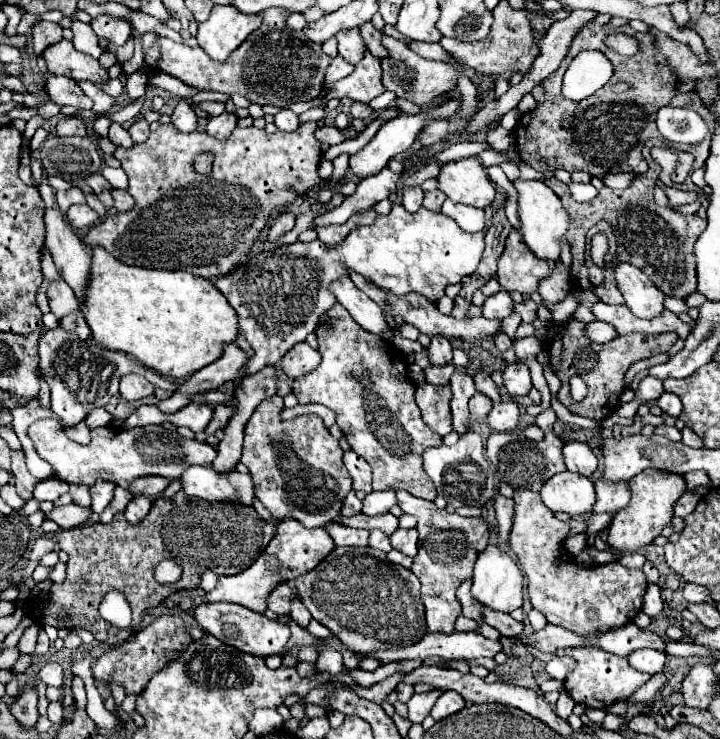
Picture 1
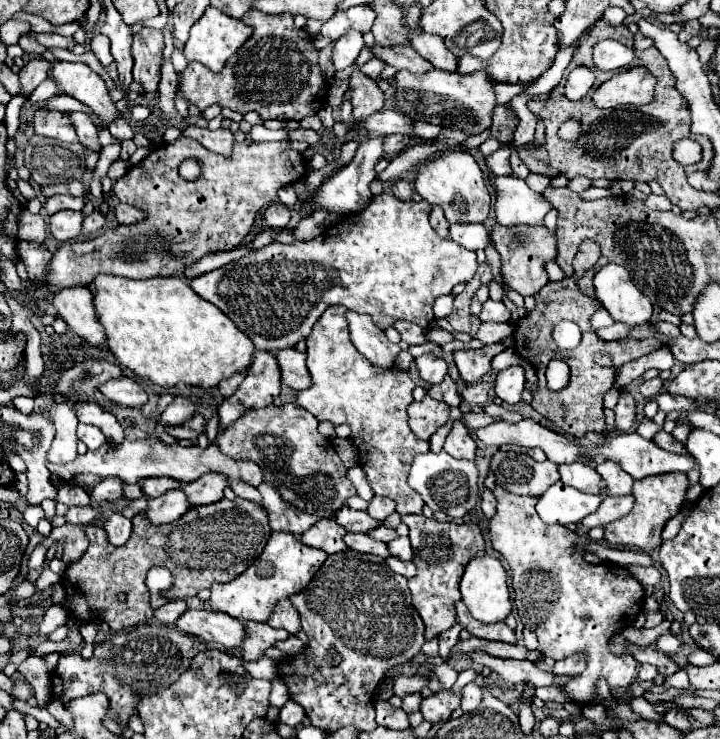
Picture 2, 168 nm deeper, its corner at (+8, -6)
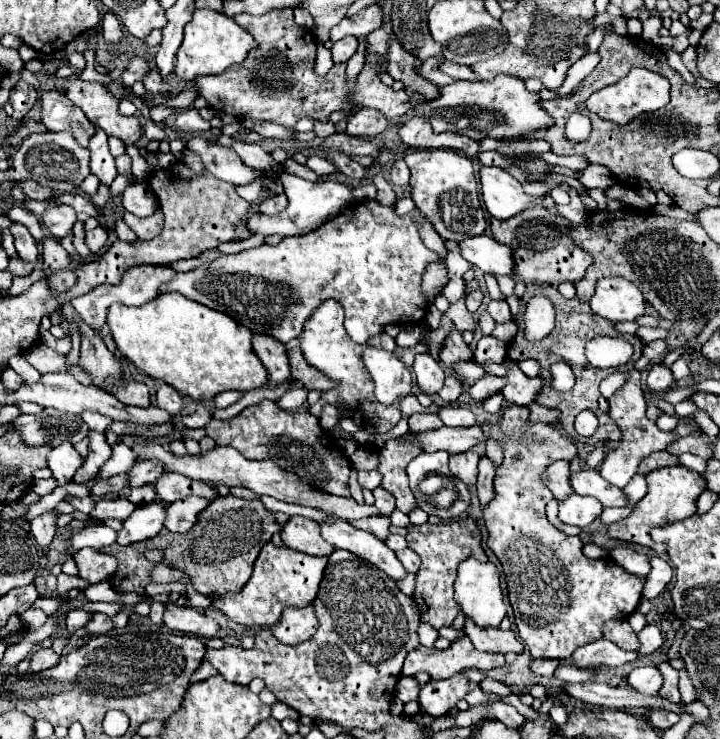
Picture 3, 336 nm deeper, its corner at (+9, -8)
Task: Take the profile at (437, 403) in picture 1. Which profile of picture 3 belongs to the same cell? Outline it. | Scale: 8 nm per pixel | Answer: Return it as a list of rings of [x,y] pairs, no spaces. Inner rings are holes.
[[[417,413],[409,417],[409,431],[411,433],[423,433],[431,429],[439,429],[443,421],[435,413]]]

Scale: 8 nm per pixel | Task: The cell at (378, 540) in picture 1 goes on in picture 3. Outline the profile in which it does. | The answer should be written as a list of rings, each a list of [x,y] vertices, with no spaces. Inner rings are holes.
[[[343,519],[321,521],[319,527],[321,527],[321,537],[327,543],[331,543],[335,549],[351,551],[353,555],[369,561],[371,565],[375,565],[377,569],[387,573],[389,579],[399,581],[405,577],[405,569],[395,559],[395,553],[383,541],[373,537],[371,533],[355,529],[351,523],[343,521]]]

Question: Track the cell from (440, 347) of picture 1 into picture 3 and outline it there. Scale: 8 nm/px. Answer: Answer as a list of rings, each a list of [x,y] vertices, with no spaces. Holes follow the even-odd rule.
[[[427,353],[417,355],[415,363],[413,363],[413,371],[415,371],[415,377],[417,377],[417,385],[423,393],[435,395],[443,387],[445,373],[443,373],[439,361],[433,359],[431,355],[427,355]]]

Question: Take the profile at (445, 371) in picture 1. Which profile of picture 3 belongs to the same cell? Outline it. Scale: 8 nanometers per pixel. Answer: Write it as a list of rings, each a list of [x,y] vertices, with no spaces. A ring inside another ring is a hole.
[[[449,375],[449,377],[445,379],[443,389],[439,391],[439,397],[441,397],[445,403],[453,403],[453,401],[457,401],[459,395],[461,395],[461,381],[459,381],[455,375]]]

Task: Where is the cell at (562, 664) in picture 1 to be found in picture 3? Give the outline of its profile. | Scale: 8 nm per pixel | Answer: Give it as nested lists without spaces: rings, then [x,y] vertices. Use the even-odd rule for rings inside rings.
[[[599,639],[599,641],[593,641],[589,645],[579,647],[573,653],[573,659],[575,659],[577,667],[581,667],[581,665],[621,667],[621,665],[625,665],[629,661],[635,661],[637,653],[635,651],[625,651],[625,649],[617,647],[615,643],[611,643],[607,639]]]

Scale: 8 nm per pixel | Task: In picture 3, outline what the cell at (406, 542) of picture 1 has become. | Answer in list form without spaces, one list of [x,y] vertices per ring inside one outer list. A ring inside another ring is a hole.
[[[405,549],[405,551],[397,551],[397,559],[403,563],[403,567],[409,571],[409,573],[417,573],[419,571],[419,565],[421,565],[421,559],[415,551],[411,549]]]

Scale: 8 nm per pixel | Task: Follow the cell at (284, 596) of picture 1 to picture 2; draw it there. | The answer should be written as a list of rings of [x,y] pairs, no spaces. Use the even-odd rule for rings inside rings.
[[[282,599],[282,601],[278,601],[278,605],[274,605],[272,615],[268,619],[268,625],[270,627],[282,627],[288,633],[298,633],[300,631],[300,615],[292,607],[290,599]]]

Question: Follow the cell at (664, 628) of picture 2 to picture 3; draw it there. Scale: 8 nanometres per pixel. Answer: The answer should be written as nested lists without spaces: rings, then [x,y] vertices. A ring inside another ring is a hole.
[[[609,619],[609,621],[603,623],[601,631],[603,631],[603,637],[605,639],[613,641],[615,645],[619,645],[623,649],[633,649],[633,651],[639,649],[639,639],[637,639],[635,631],[631,629],[631,625],[627,621]]]

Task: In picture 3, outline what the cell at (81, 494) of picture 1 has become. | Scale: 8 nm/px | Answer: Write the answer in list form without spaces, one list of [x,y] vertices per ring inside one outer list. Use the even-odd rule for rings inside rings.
[[[75,497],[75,499],[71,499],[69,501],[77,511],[83,511],[83,513],[91,513],[93,511],[93,505],[95,505],[95,499],[93,497],[83,497],[83,499],[79,499],[79,497]]]

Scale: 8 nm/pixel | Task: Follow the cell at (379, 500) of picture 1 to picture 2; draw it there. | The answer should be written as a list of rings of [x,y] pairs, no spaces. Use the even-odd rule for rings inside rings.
[[[374,497],[366,511],[370,513],[370,517],[374,517],[378,521],[384,521],[390,513],[394,513],[394,509],[396,509],[396,505],[394,505],[392,499],[388,499],[388,497]]]

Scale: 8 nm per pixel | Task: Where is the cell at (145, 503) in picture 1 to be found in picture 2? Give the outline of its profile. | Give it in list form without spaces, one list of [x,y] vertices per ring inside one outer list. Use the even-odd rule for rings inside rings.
[[[112,513],[112,517],[104,523],[108,539],[112,545],[124,545],[132,533],[132,519],[122,513]]]

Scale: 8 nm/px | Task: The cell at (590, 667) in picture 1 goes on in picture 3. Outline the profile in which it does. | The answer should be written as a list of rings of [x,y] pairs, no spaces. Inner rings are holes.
[[[509,405],[503,409],[499,419],[499,431],[503,433],[505,459],[497,467],[495,475],[495,497],[483,507],[483,519],[489,531],[487,545],[497,555],[503,565],[509,601],[515,611],[515,625],[519,637],[529,647],[531,657],[535,659],[567,659],[572,656],[579,645],[601,639],[601,625],[607,619],[627,619],[639,605],[645,577],[631,575],[621,565],[611,563],[611,557],[587,559],[583,555],[583,543],[579,537],[569,537],[555,529],[545,515],[545,505],[551,501],[551,491],[541,483],[541,473],[559,459],[573,461],[577,447],[573,439],[561,433],[561,429],[551,427],[549,423],[535,423],[527,431],[523,425],[529,421],[529,407]],[[533,435],[533,443],[525,443],[523,437]]]

